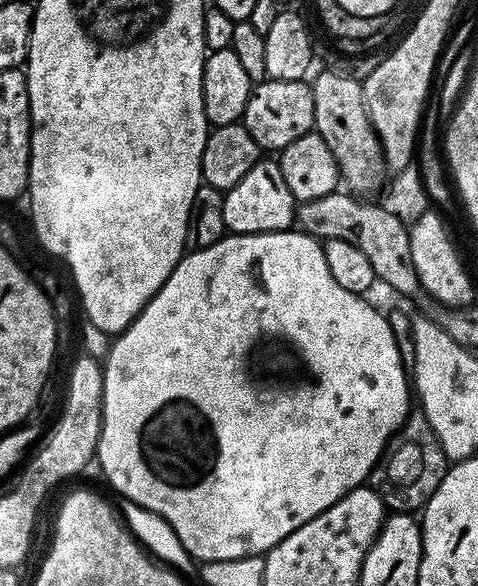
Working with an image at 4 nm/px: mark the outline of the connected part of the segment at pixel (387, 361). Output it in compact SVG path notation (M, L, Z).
M304 230L243 234L242 236L227 234L223 239L211 246L186 251L180 262L175 266L171 278L167 278L167 282L163 282L163 286L157 291L155 298L151 298L151 302L147 302L147 306L143 311L133 319L131 326L127 326L127 330L123 330L110 343L109 353L103 360L103 422L101 423L101 433L97 443L96 467L101 467L106 482L118 492L117 496L120 499L138 503L144 510L159 514L159 518L166 519L171 529L175 530L175 534L179 536L179 540L182 542L184 549L187 550L187 554L193 556L195 561L206 564L207 562L227 562L231 558L264 556L279 542L283 542L283 538L287 538L287 534L295 534L295 530L299 530L299 526L303 526L303 522L311 522L311 518L315 518L315 514L323 514L323 510L335 506L335 502L339 502L339 498L343 498L351 490L362 487L368 481L374 468L376 468L381 455L385 453L385 447L389 444L389 439L397 433L397 429L401 427L401 423L404 422L406 416L410 415L411 380L407 375L406 361L403 359L399 346L395 342L395 334L391 334L389 317L384 311L381 313L375 305L368 304L365 299L364 295L351 290L343 290L343 286L339 286L339 282L335 282L335 277L331 275L331 270L327 266L322 241L318 240L316 236L309 235Z

